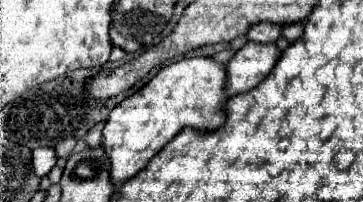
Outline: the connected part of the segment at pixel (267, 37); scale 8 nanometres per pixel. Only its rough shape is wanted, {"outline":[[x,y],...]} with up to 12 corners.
{"outline":[[260,22],[248,28],[248,42],[270,44],[282,26]]}

